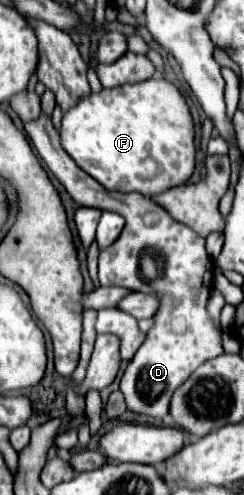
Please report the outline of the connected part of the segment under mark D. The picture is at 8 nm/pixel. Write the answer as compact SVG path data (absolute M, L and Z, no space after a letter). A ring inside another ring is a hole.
M40 115L38 121L26 123L24 129L26 129L28 137L32 139L38 155L44 159L46 167L66 187L66 191L70 193L70 197L78 205L96 207L100 211L116 211L116 213L120 213L126 219L126 227L124 227L122 235L112 245L108 245L108 247L104 247L100 251L100 259L98 259L100 285L118 285L118 287L130 287L132 291L154 293L154 295L160 297L160 309L158 309L158 313L154 317L154 327L146 335L146 341L142 343L142 347L136 351L136 355L128 363L126 371L122 373L120 391L124 393L126 405L132 411L148 413L148 415L154 415L154 417L166 417L168 411L170 411L170 399L172 399L174 391L186 381L186 377L190 373L194 373L208 359L214 359L214 357L224 353L222 341L220 341L222 333L212 325L212 321L208 317L208 311L206 311L206 303L208 303L208 297L210 297L210 291L212 291L212 277L214 277L212 269L214 269L214 263L212 263L210 255L204 249L204 239L200 235L196 235L190 227L186 227L184 223L174 221L164 211L164 207L160 207L152 199L148 199L148 197L144 197L140 193L108 191L98 181L94 181L90 175L86 175L74 163L74 159L62 149L60 135L56 133L50 117Z

